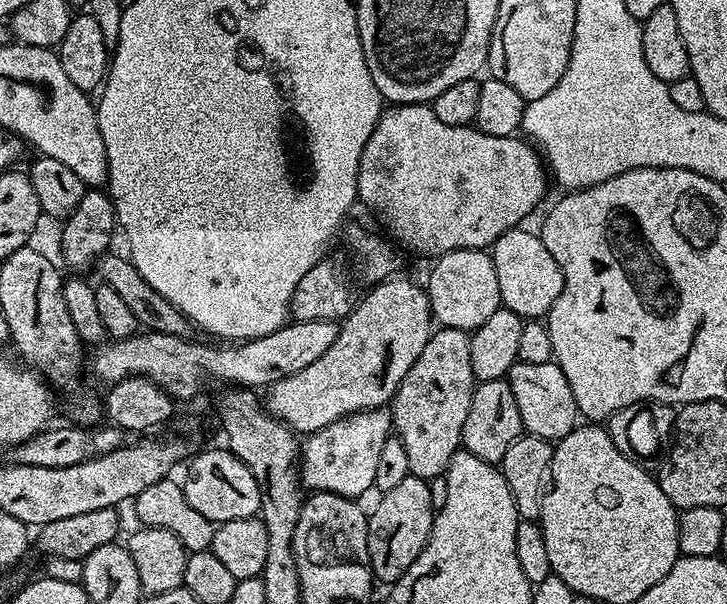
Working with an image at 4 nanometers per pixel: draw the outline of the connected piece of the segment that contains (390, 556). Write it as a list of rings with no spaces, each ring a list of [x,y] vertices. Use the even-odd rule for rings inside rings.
[[[411,474],[379,499],[368,517],[368,567],[379,583],[381,580],[384,586],[391,586],[410,570],[414,558],[422,554],[422,546],[426,546],[432,533],[434,509],[428,481]]]

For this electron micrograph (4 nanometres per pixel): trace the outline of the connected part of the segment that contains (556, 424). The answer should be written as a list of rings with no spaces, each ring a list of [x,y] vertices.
[[[517,362],[508,371],[506,379],[510,390],[514,390],[514,402],[518,402],[518,414],[522,414],[524,432],[527,435],[558,442],[578,427],[578,413],[574,402],[574,393],[570,391],[570,382],[566,382],[566,374],[562,374],[562,370],[555,362],[547,364],[521,364]]]

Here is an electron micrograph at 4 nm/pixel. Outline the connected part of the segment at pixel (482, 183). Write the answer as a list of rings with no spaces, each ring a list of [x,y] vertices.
[[[398,104],[385,107],[380,113],[380,120],[374,126],[374,134],[370,134],[370,142],[366,142],[366,150],[362,152],[362,162],[358,166],[358,190],[356,191],[359,203],[365,204],[374,215],[392,231],[391,239],[397,245],[405,244],[412,252],[421,252],[424,256],[439,258],[454,250],[481,250],[491,249],[493,242],[506,230],[517,227],[535,210],[544,196],[544,191],[550,185],[550,176],[546,171],[545,161],[541,153],[527,139],[515,136],[495,136],[481,132],[475,126],[463,128],[462,126],[446,126],[446,122],[438,119],[438,114],[428,104]]]

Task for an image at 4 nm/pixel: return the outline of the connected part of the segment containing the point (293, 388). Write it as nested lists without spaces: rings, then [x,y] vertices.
[[[396,274],[367,290],[369,292],[361,300],[359,297],[351,314],[344,317],[338,338],[334,338],[334,346],[330,346],[326,354],[321,354],[315,362],[310,362],[306,370],[283,376],[267,389],[267,414],[287,424],[293,432],[311,434],[330,426],[330,422],[338,422],[343,416],[369,412],[372,408],[387,405],[396,395],[402,378],[410,374],[410,366],[418,362],[418,354],[422,354],[426,342],[432,337],[432,308],[428,305],[428,293],[421,285],[419,288],[414,281],[403,280],[400,274]]]

